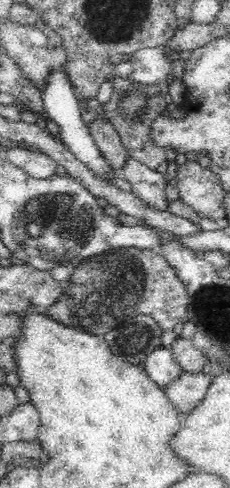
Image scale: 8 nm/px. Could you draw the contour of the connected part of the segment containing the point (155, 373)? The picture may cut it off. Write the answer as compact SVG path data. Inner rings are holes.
M163 347L149 353L142 366L148 377L161 388L171 385L184 372L184 367L173 359L172 352Z

